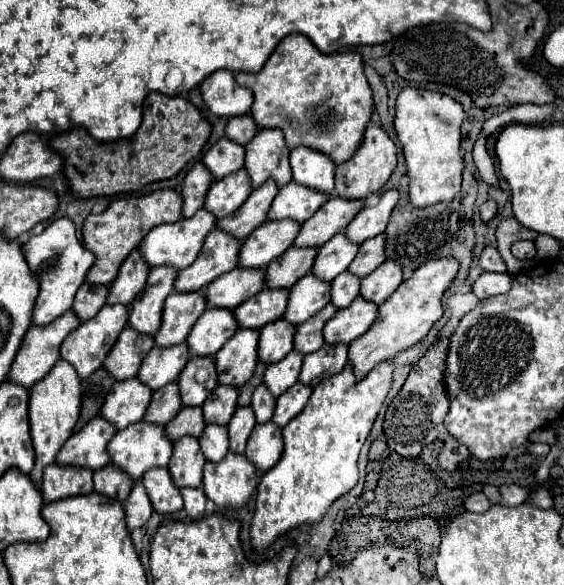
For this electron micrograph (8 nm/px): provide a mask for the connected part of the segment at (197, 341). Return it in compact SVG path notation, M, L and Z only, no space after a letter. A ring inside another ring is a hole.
M207 308L197 324L193 326L187 344L197 356L217 354L219 348L239 330L233 310L211 310Z

